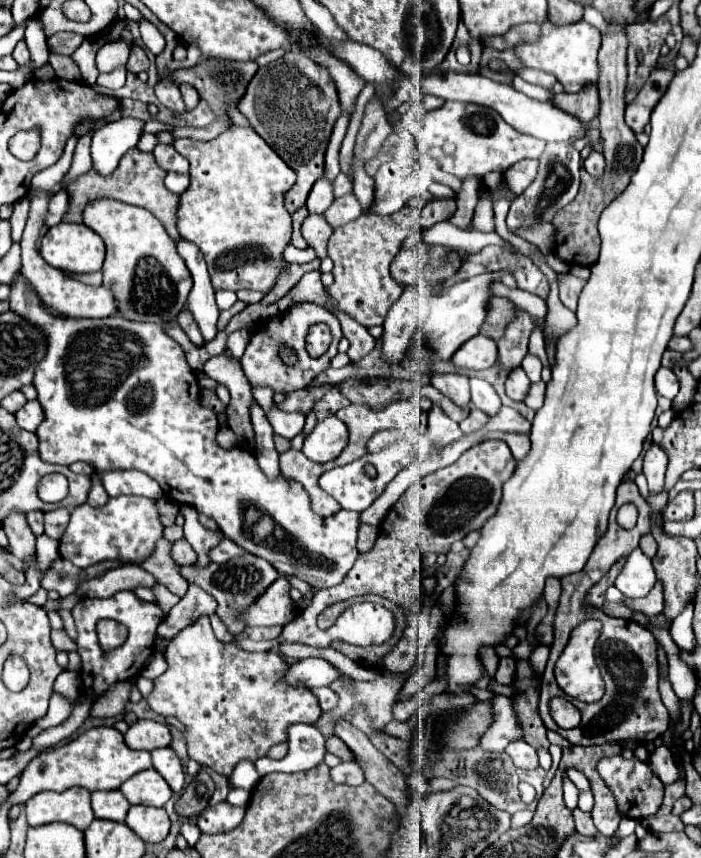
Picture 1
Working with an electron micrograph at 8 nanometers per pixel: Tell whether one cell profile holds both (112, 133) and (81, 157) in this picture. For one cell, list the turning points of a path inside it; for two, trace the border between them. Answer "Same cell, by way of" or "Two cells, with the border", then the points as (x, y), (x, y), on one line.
Two cells, with the border (92, 169), (90, 147), (93, 134), (97, 132), (97, 130), (100, 130), (101, 128), (107, 126), (107, 124), (110, 124), (112, 121)

